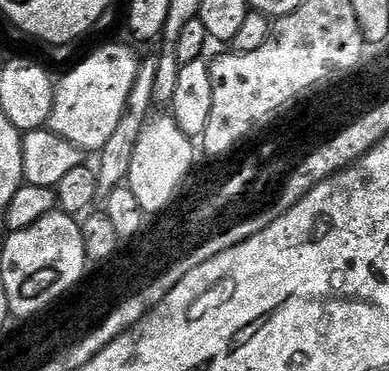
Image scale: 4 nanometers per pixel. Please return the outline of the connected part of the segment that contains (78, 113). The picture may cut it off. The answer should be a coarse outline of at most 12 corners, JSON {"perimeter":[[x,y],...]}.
{"perimeter":[[124,44],[55,83],[47,127],[96,154],[138,87]]}

